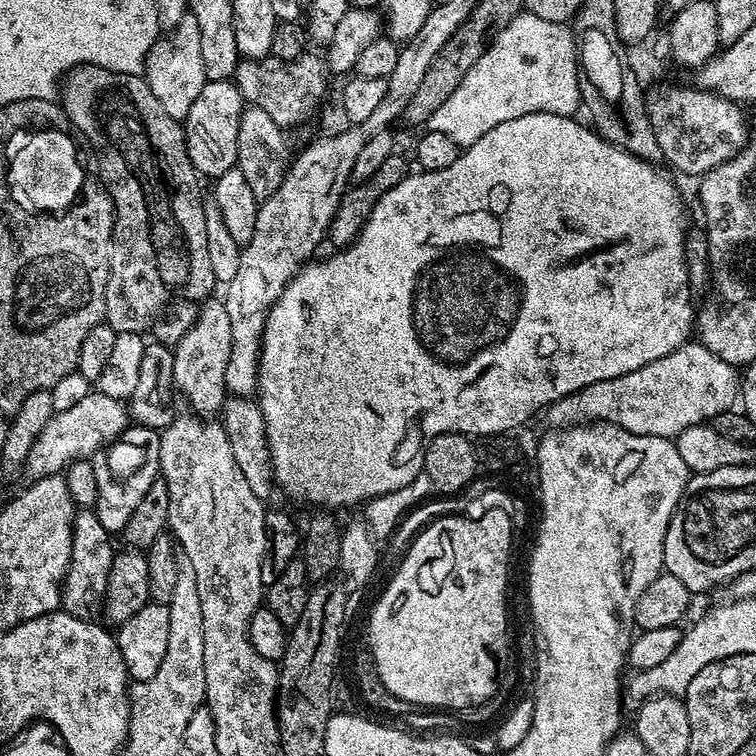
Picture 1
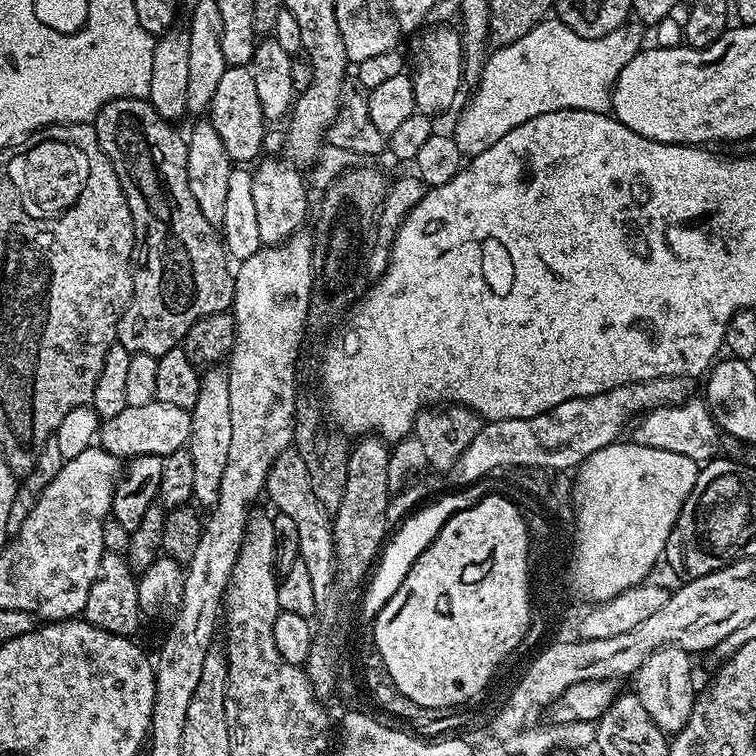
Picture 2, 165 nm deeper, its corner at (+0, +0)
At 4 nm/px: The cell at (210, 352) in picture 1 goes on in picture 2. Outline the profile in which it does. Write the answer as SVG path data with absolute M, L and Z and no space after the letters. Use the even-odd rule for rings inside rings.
M212 366L201 375L198 402L190 411L192 425L186 447L190 458L194 458L194 500L201 509L212 510L218 502L222 476L230 458L230 386L227 371Z

